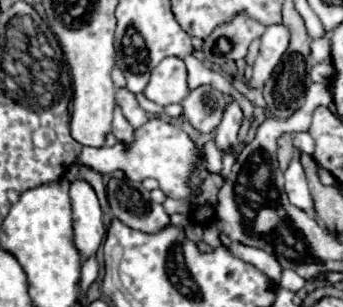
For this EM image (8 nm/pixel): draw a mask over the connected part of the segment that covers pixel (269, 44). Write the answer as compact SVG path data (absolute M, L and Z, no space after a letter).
M283 23L269 25L261 35L261 53L253 65L253 79L247 83L261 89L269 75L273 73L275 65L279 63L281 55L287 51L287 45L289 45L287 27Z

